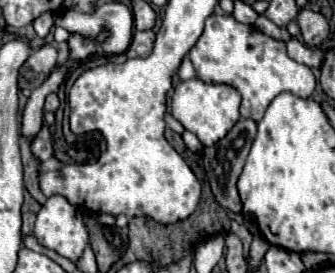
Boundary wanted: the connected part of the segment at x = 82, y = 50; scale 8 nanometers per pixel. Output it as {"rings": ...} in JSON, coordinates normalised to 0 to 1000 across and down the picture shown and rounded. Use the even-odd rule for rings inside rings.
{"rings":[[[236,125],[206,132],[206,176],[212,176],[212,220],[248,220],[290,190],[290,161],[278,147],[254,147]]]}

